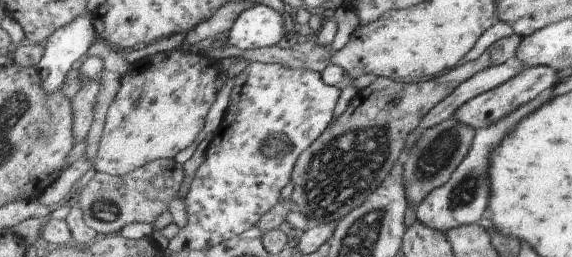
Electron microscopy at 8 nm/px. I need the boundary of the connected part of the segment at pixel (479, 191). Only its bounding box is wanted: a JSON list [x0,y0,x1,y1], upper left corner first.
[415,90,553,234]

